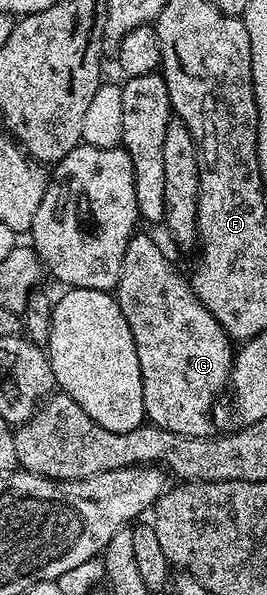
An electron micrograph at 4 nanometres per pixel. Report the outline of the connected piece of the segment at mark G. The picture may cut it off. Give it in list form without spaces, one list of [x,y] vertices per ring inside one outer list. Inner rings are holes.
[[[142,231],[134,232],[133,237],[127,243],[127,251],[123,259],[123,271],[119,275],[119,283],[115,290],[115,296],[119,307],[123,311],[123,319],[127,319],[127,323],[131,327],[131,335],[135,339],[135,351],[139,351],[139,371],[143,375],[143,407],[145,408],[145,416],[152,424],[158,425],[160,429],[171,431],[175,435],[183,435],[184,437],[208,437],[214,432],[213,429],[213,404],[217,401],[217,396],[221,393],[221,388],[229,385],[229,372],[233,369],[233,359],[235,356],[234,346],[231,344],[231,338],[223,331],[223,327],[215,319],[215,315],[211,315],[211,311],[207,311],[207,307],[203,307],[203,303],[199,303],[199,299],[193,294],[192,284],[173,266],[173,261]]]

